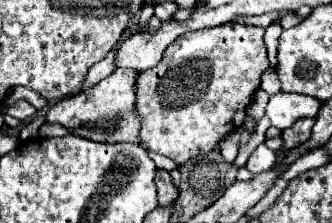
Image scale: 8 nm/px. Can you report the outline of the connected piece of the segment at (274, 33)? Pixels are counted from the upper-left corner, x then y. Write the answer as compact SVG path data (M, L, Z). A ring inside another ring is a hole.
M278 17L278 19L274 19L274 21L268 25L266 35L264 35L270 63L276 63L276 51L278 51L278 37L280 37L280 33L282 33L282 27L280 27L280 17Z

